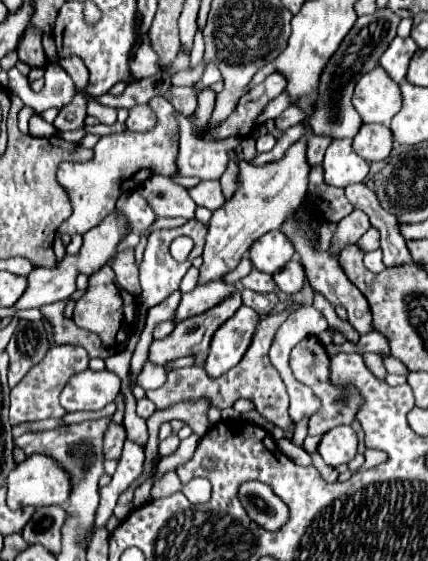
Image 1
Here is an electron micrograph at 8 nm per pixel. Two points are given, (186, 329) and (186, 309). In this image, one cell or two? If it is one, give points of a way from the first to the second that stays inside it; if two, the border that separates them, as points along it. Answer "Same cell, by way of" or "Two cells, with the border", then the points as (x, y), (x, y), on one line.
Two cells, with the border (176, 322), (186, 320), (191, 318), (191, 316), (197, 316), (197, 314), (203, 314), (203, 312), (207, 312), (207, 310), (214, 307)

